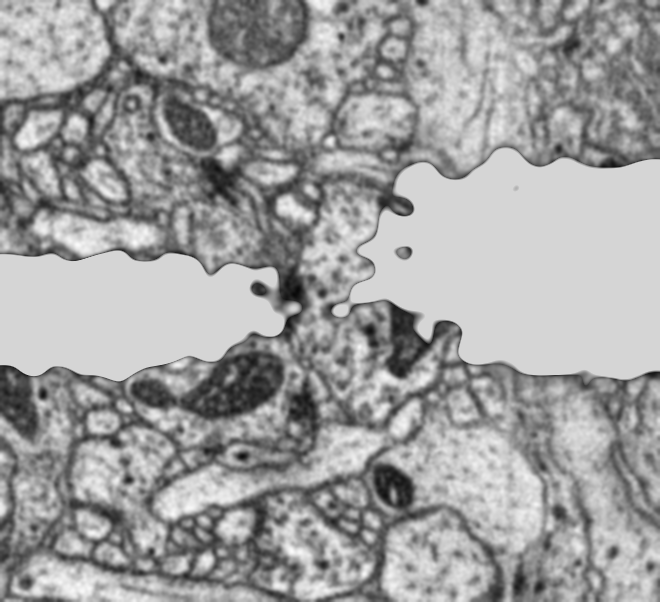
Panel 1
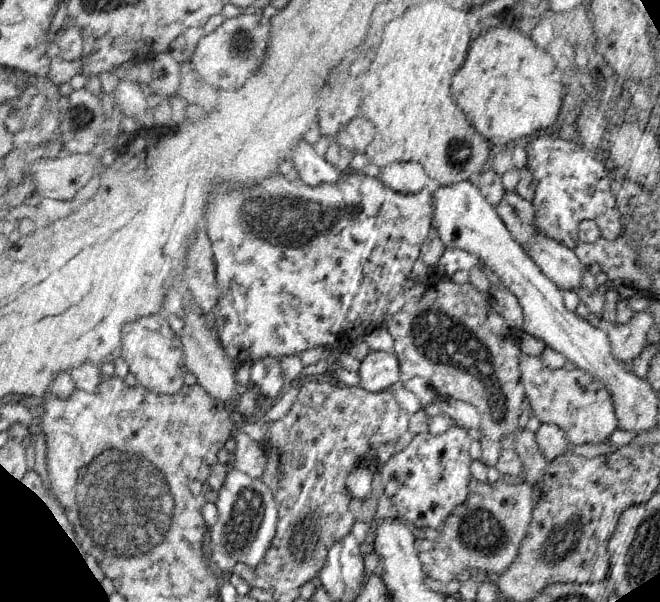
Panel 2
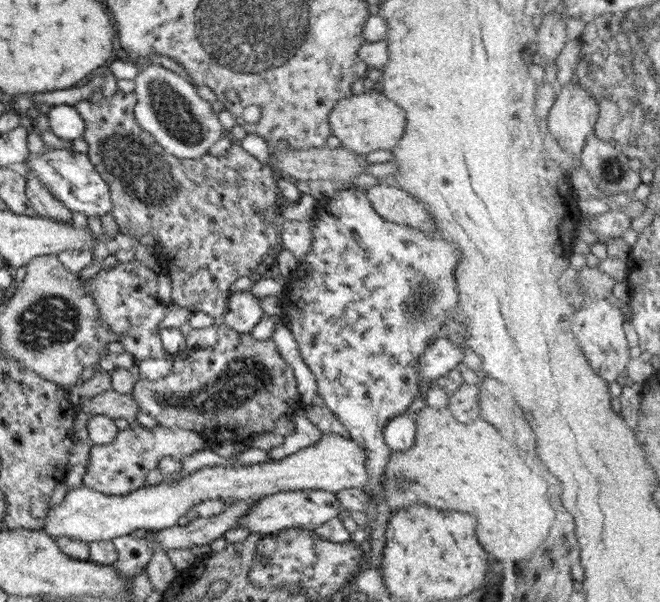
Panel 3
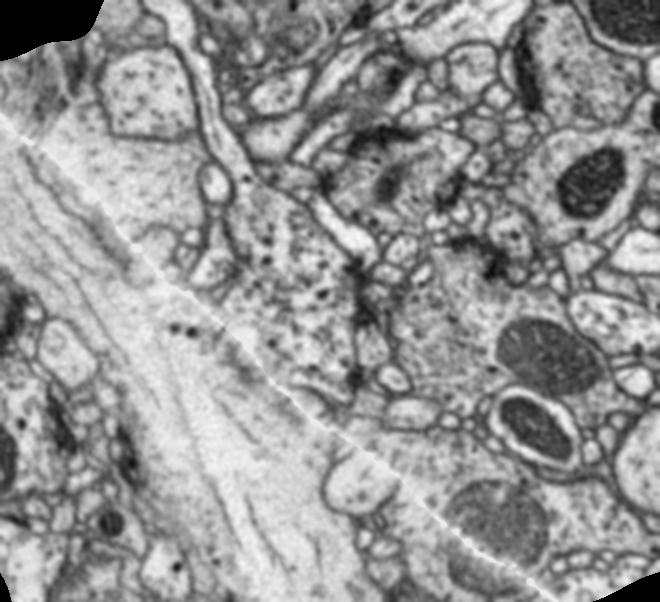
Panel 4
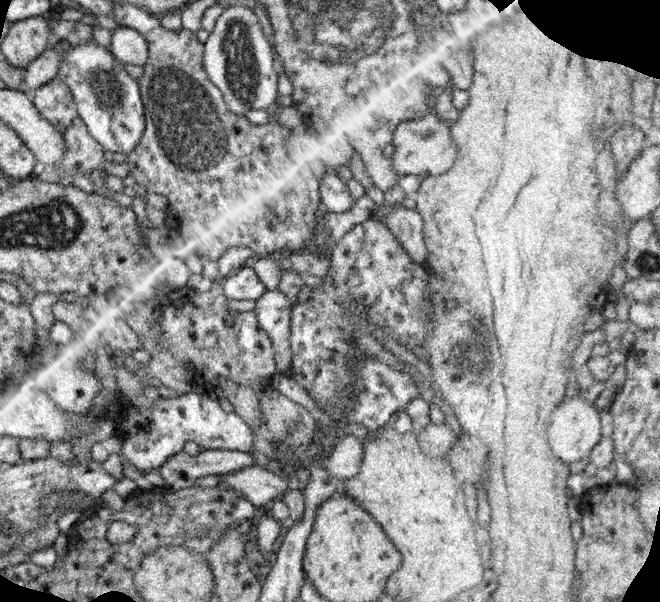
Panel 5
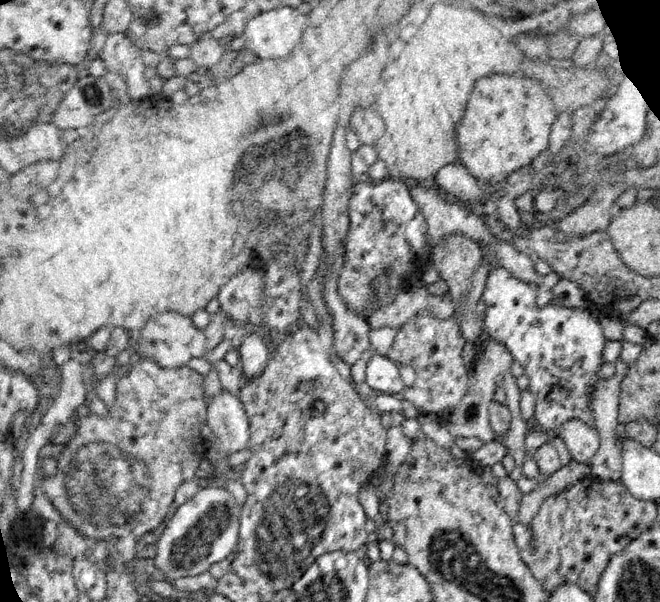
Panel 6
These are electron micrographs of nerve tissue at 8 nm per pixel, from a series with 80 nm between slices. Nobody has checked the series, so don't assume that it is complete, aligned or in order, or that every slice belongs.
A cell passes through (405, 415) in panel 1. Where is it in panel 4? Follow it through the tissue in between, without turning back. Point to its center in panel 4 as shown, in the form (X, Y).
(215, 183)

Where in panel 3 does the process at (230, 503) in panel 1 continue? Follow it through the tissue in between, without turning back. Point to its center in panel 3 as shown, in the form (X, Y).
(335, 463)

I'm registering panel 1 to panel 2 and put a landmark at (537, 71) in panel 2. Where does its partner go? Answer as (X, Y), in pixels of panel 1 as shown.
(431, 594)

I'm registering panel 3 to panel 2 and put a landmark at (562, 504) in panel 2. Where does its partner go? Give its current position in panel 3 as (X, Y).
(40, 405)

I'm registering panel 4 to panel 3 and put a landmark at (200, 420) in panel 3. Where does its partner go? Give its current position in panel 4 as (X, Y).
(408, 141)

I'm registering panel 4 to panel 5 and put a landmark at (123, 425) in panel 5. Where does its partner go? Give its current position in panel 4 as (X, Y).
(412, 64)

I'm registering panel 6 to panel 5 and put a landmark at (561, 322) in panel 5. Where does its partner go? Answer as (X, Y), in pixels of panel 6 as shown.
(197, 118)

